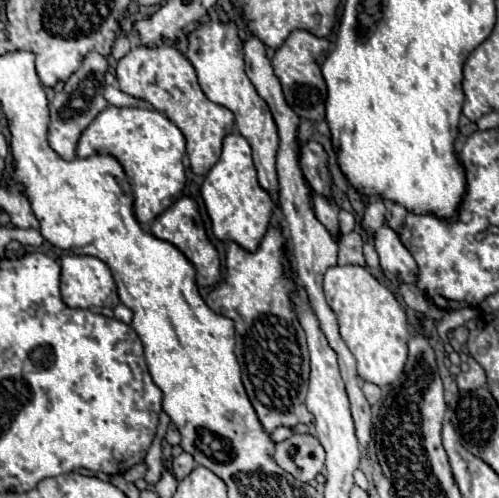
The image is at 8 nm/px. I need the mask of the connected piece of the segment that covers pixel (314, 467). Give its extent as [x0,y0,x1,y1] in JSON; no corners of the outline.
[276,434,324,482]

